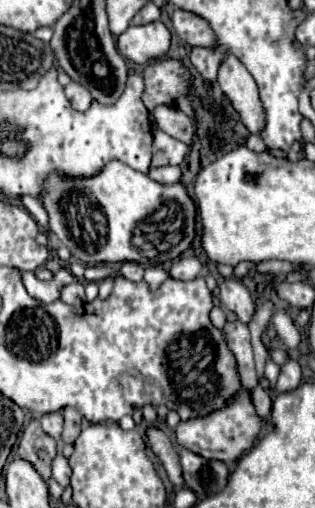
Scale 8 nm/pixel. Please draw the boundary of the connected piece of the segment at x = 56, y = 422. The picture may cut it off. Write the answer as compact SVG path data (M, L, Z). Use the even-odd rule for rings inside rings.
M52 412L52 414L44 414L42 416L42 430L52 436L54 440L60 440L62 434L62 414L60 412Z

